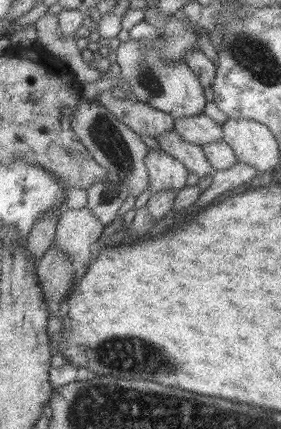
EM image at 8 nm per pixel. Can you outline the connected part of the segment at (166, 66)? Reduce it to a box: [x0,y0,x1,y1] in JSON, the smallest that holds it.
[115,38,206,119]

